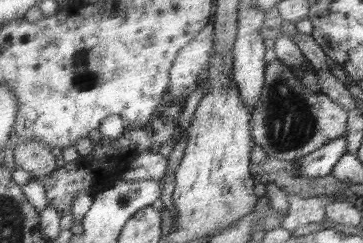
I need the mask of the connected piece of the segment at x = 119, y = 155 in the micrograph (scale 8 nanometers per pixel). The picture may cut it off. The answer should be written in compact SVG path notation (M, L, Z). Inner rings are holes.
M167 97L158 107L157 113L154 113L148 126L136 129L128 128L118 139L105 138L100 143L94 143L94 148L90 154L79 156L78 159L65 163L62 168L53 171L42 183L47 193L47 205L56 209L58 213L68 210L72 212L71 207L82 191L84 193L90 191L90 195L93 196L100 191L106 191L106 188L111 188L112 183L116 183L122 177L122 171L126 165L142 152L156 151L156 147L168 139L172 139L176 144L185 135L185 131L178 127L178 117L182 113L185 103L186 98L174 100L174 98ZM108 167L113 170L106 173Z

